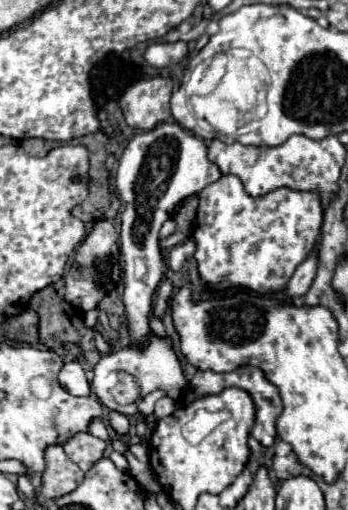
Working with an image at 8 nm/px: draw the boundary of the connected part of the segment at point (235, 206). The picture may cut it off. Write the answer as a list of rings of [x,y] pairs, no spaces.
[[[222,175],[216,183],[202,189],[198,193],[198,201],[200,205],[194,225],[194,239],[198,243],[198,249],[194,257],[198,261],[200,277],[210,289],[228,289],[238,285],[258,293],[284,289],[296,267],[308,257],[310,249],[316,245],[316,237],[320,235],[324,217],[320,197],[314,193],[302,193],[284,187],[254,199],[244,191],[242,181],[234,175]]]

